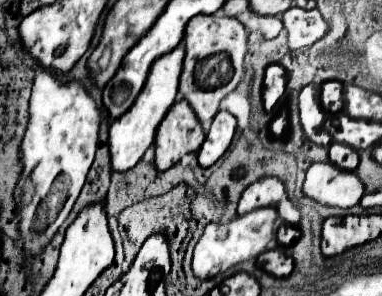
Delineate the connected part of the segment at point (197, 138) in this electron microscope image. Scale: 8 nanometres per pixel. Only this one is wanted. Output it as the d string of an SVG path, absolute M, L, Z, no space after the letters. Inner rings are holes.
M177 101L161 121L155 137L155 167L167 171L183 155L193 153L205 141L205 131L195 111L185 101Z

